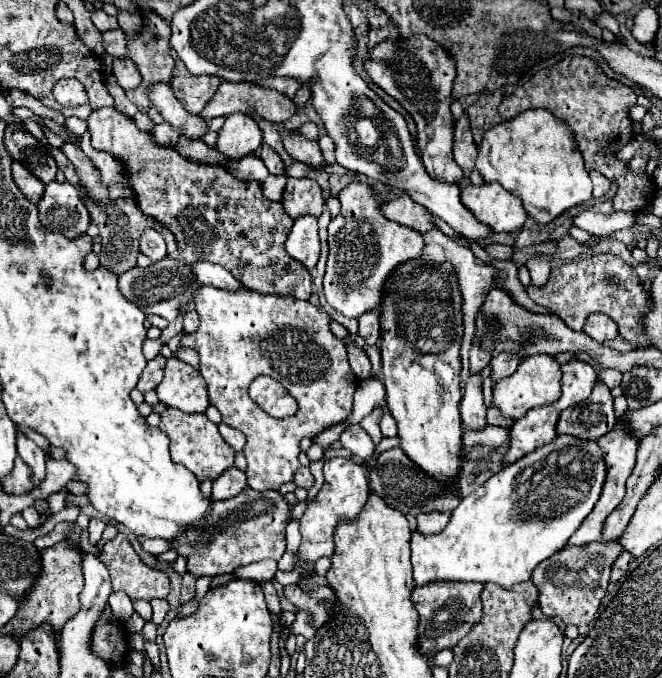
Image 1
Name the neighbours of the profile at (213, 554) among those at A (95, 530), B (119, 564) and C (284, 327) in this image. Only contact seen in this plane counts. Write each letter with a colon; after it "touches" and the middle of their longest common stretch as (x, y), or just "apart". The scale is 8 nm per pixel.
A: apart
B: apart
C: touches (260, 490)

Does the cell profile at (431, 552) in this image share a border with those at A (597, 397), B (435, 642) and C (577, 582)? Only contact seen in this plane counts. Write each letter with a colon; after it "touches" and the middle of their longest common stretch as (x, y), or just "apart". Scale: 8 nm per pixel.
A: touches (577, 436)
B: touches (452, 580)
C: touches (546, 559)

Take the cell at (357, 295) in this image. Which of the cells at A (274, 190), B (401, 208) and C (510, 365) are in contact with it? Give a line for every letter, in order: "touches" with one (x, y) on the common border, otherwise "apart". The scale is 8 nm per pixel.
A: apart
B: touches (395, 221)
C: apart

